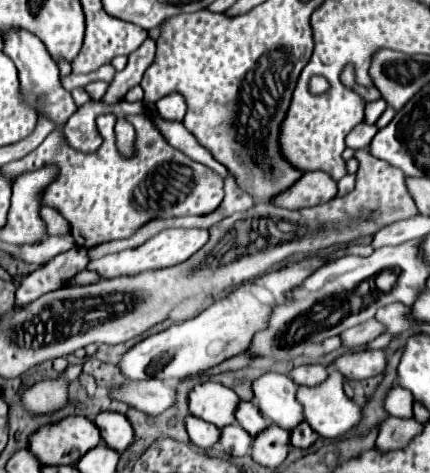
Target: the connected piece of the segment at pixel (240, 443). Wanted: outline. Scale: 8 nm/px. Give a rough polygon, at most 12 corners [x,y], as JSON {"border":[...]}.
{"border":[[241,425],[221,429],[227,455],[245,457],[253,447],[253,437]]}

